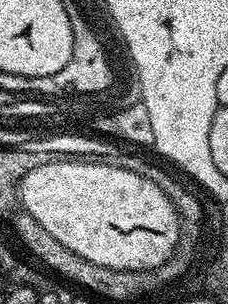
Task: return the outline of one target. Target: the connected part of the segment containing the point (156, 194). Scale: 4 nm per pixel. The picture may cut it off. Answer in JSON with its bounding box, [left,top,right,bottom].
[19,162,180,272]

